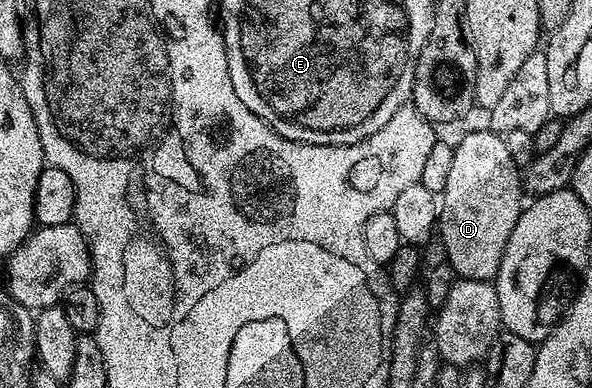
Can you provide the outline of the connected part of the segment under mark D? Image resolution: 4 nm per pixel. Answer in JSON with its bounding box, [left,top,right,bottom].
[440,131,524,281]

